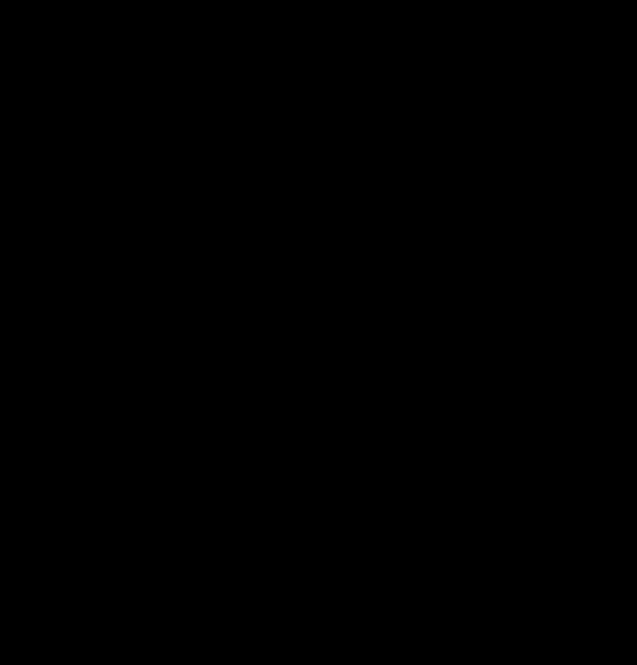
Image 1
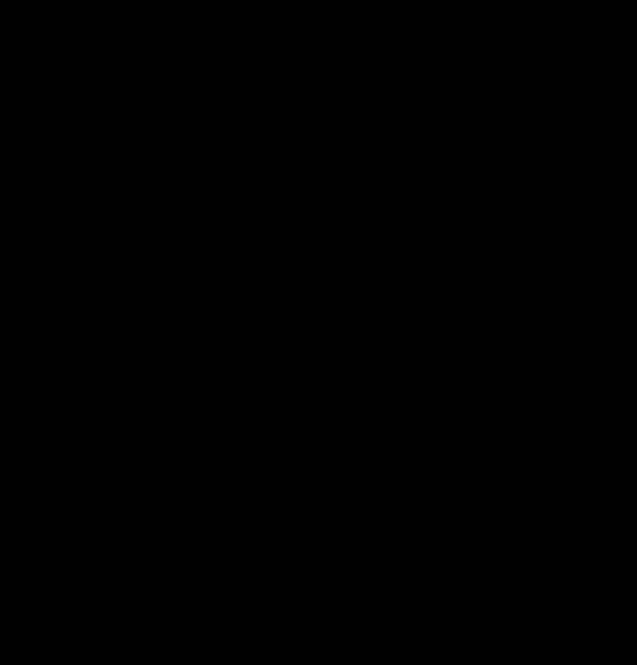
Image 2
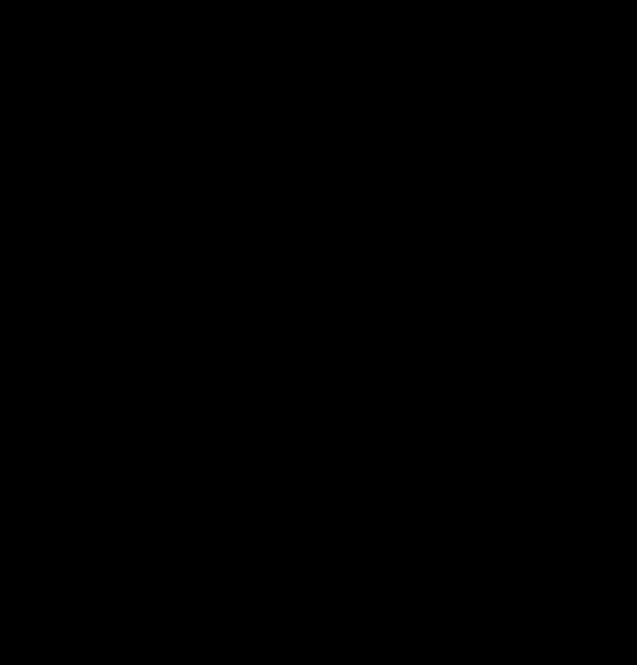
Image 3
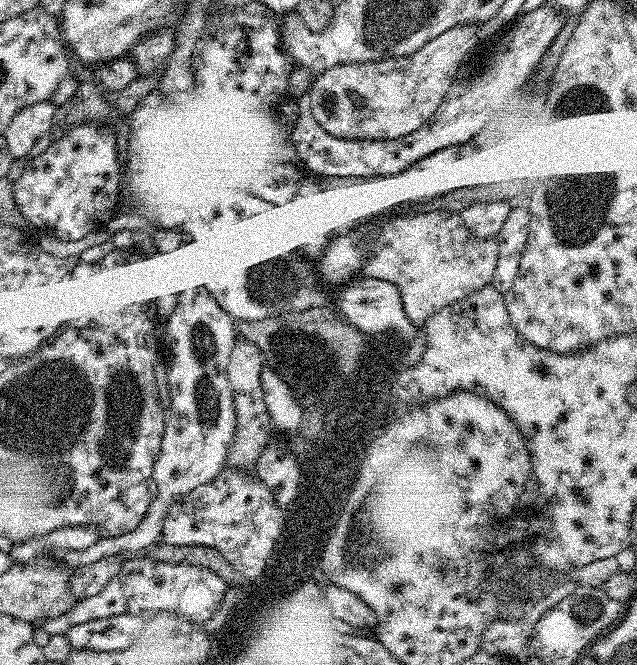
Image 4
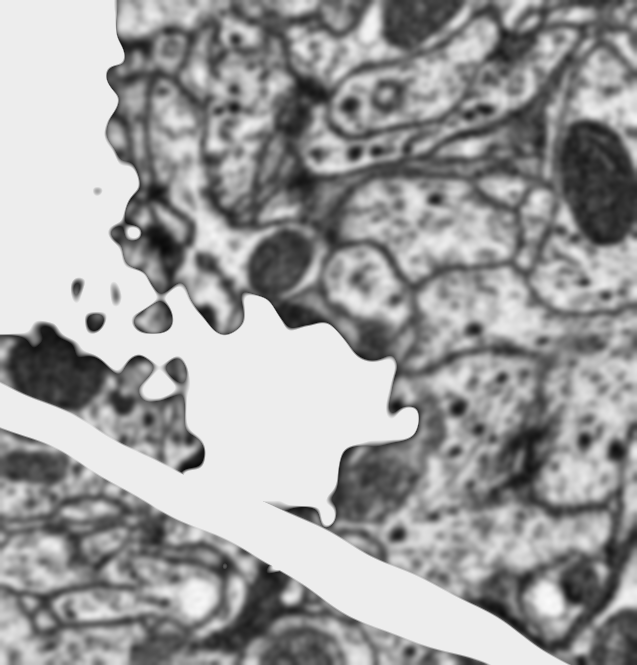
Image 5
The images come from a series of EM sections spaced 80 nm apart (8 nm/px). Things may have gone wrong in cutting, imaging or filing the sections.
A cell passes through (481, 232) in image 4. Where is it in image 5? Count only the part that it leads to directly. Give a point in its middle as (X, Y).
(502, 188)

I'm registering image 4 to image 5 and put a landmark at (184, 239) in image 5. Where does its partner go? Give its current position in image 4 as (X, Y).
(164, 246)

